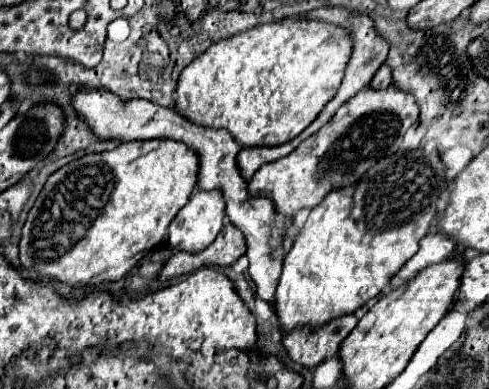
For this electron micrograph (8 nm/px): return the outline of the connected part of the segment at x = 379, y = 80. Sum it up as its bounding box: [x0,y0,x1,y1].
[369,63,393,89]

